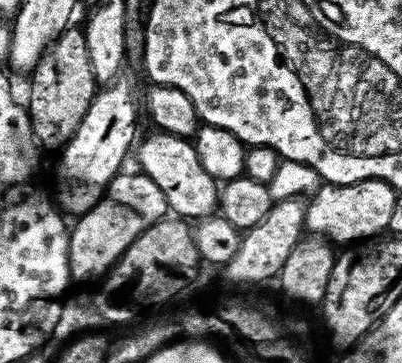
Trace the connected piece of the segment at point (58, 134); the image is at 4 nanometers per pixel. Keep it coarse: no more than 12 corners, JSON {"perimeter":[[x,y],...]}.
{"perimeter":[[83,28],[45,49],[28,89],[32,133],[63,150],[96,98]]}

